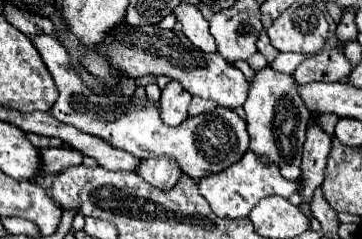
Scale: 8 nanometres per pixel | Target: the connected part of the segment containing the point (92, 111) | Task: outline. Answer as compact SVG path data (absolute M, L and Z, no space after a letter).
M42 35L30 37L30 39L40 51L60 91L60 97L52 107L52 115L58 121L74 125L76 129L86 131L94 137L102 137L112 145L116 145L118 149L132 153L138 159L168 155L192 179L220 173L222 169L236 163L248 151L246 121L236 111L230 111L226 107L216 107L210 113L188 117L186 121L182 121L182 125L176 125L176 127L164 125L158 113L158 99L152 101L146 95L126 97L118 93L96 93L88 85L82 85L82 77L74 69L70 61L70 53L64 49L64 45L58 39L42 37Z

